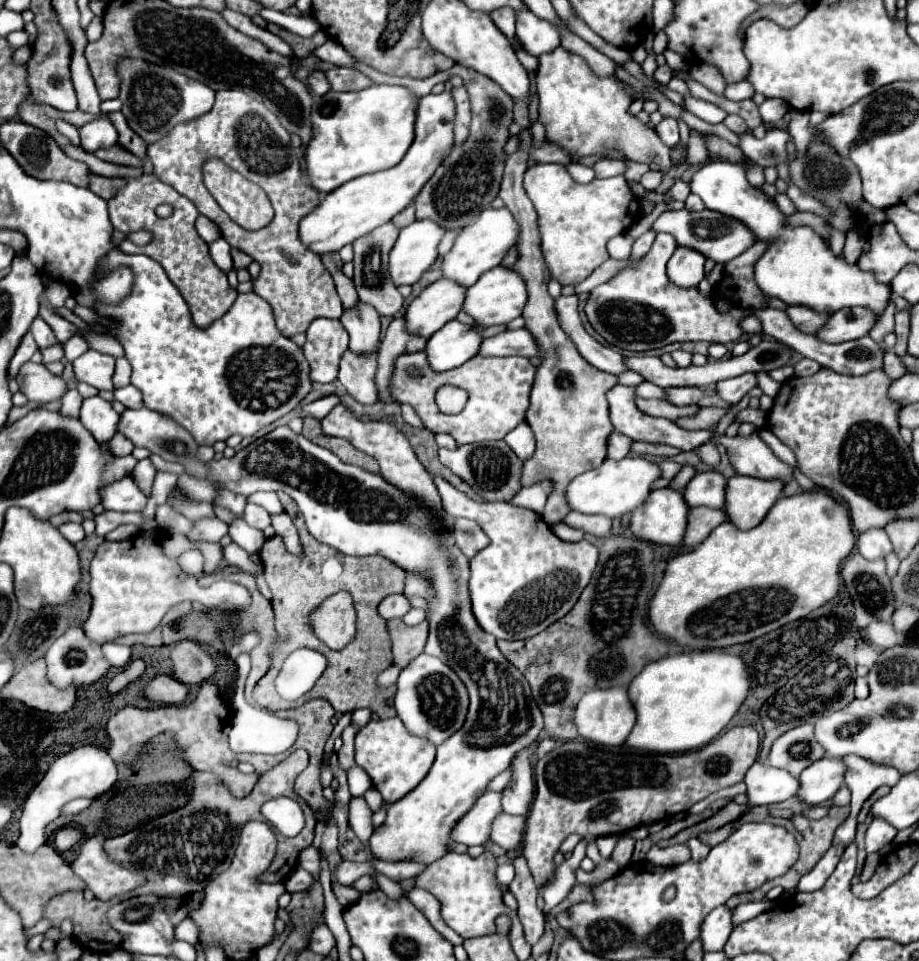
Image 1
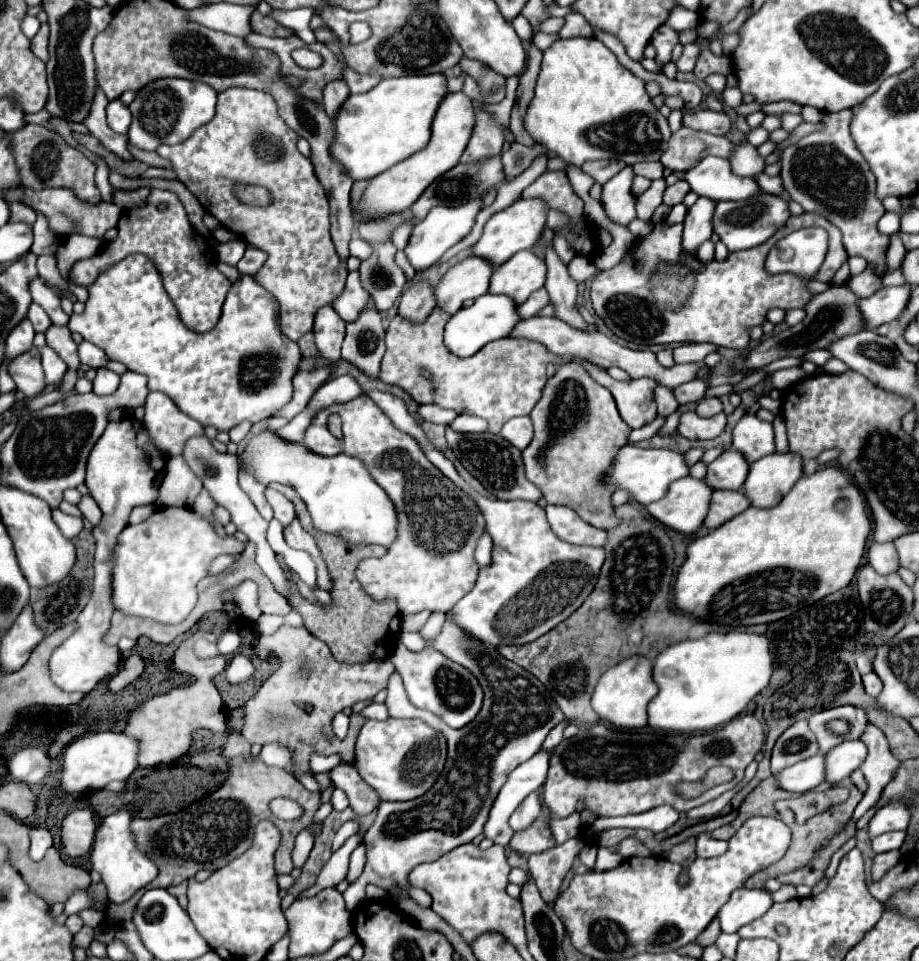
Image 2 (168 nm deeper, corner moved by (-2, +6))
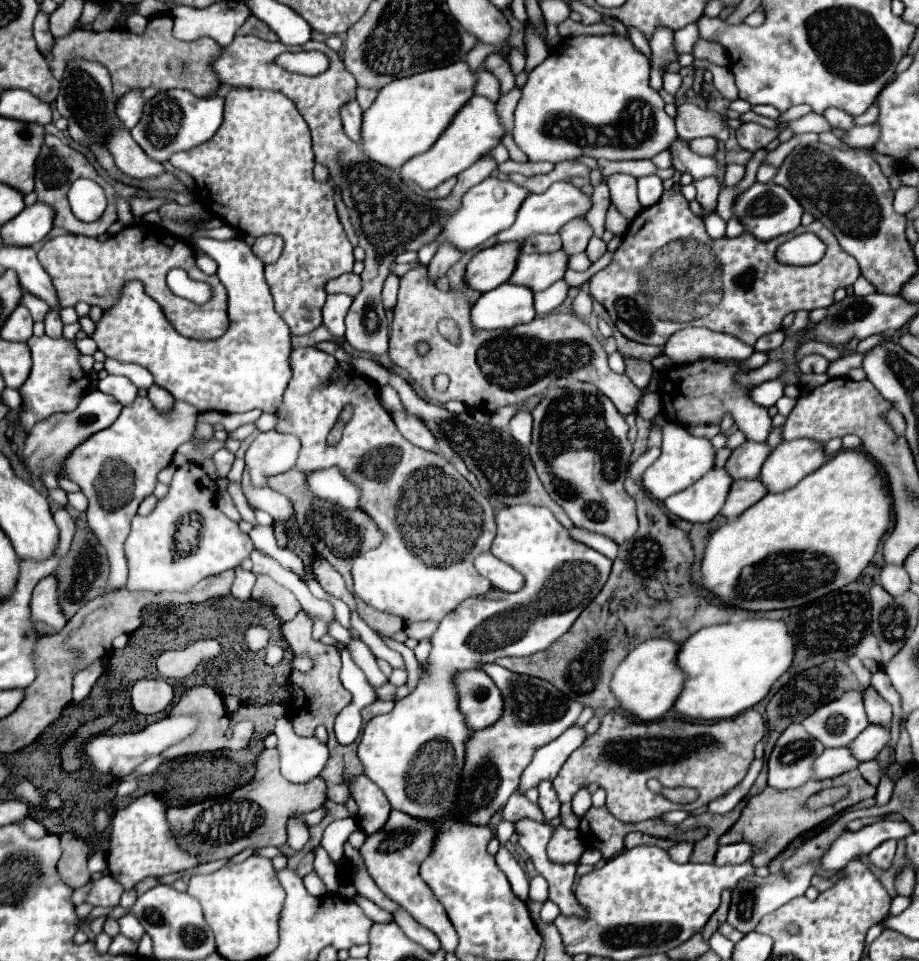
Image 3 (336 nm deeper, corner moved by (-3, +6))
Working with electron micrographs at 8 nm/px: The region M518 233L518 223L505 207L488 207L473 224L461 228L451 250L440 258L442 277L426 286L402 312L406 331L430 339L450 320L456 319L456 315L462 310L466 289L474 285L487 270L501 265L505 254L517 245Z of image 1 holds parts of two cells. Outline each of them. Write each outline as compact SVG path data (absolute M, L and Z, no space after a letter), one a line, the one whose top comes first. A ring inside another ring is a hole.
M505 207L486 208L473 224L461 228L451 250L440 258L442 277L453 280L464 289L470 288L487 270L501 265L505 254L517 245L518 233L518 223L510 210Z
M444 277L429 284L401 314L406 331L430 339L450 320L457 318L465 293L466 289Z

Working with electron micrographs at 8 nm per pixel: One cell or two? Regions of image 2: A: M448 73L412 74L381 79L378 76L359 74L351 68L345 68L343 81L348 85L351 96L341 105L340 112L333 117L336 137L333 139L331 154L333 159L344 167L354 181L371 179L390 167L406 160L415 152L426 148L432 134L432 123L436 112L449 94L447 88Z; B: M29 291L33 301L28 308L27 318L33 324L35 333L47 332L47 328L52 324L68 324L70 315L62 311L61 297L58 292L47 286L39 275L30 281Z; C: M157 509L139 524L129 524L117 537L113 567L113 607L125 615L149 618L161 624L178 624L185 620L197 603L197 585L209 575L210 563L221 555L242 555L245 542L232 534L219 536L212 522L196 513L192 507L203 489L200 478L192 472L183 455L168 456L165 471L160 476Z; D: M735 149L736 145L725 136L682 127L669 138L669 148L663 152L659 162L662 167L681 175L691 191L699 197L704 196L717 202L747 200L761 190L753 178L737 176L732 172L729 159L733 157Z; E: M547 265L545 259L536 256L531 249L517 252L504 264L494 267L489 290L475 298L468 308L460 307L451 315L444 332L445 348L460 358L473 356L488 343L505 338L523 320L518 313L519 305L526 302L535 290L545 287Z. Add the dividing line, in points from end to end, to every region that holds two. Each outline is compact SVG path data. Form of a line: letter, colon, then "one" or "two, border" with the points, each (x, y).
A: two, border (380, 78), (370, 90), (351, 94)
B: two, border (33, 302), (43, 309), (52, 323)
C: two, border (157, 507), (186, 505), (191, 508)
D: two, border (728, 159), (717, 155), (706, 155), (680, 174)
E: two, border (488, 293), (505, 294), (518, 305)

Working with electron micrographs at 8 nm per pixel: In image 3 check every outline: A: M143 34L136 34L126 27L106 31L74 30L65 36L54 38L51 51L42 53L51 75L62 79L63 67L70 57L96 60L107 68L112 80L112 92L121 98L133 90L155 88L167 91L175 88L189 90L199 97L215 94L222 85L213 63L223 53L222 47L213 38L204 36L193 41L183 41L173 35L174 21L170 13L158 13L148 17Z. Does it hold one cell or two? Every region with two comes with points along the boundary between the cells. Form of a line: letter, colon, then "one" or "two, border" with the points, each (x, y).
A: one

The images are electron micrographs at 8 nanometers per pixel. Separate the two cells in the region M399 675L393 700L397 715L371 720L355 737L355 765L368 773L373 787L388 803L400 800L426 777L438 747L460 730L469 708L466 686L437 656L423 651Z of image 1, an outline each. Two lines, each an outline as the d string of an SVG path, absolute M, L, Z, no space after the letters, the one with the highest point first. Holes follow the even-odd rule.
M425 651L411 660L399 675L393 700L398 718L409 734L429 740L438 748L464 724L469 708L466 686L450 666Z
M400 718L376 719L359 729L355 737L355 765L361 766L372 780L373 787L384 801L394 803L416 788L426 777L435 760L438 748L429 740L413 736Z

